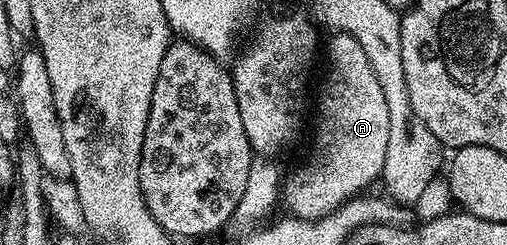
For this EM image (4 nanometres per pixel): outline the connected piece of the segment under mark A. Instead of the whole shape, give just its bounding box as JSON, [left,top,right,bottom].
[279,32,391,222]

